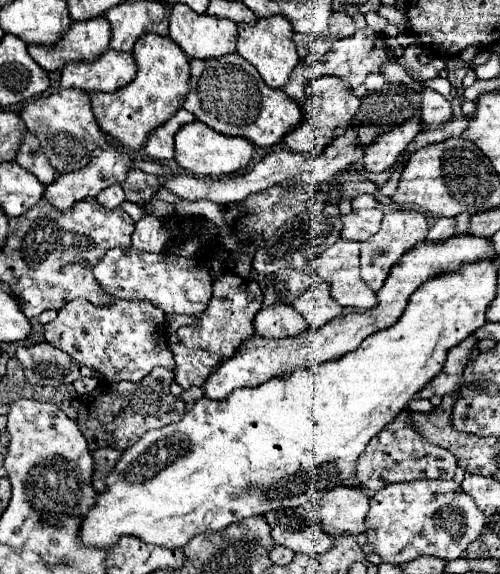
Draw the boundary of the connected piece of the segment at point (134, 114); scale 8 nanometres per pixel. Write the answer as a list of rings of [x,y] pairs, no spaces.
[[[144,34],[134,44],[132,54],[138,54],[138,74],[136,78],[116,90],[116,92],[94,92],[90,94],[92,100],[92,112],[102,132],[110,134],[114,140],[124,144],[128,150],[140,150],[144,146],[144,140],[148,138],[148,132],[164,124],[170,116],[176,114],[176,110],[182,106],[182,100],[188,94],[188,78],[190,78],[190,64],[188,56],[182,52],[182,48],[172,42],[168,36],[160,34]]]

